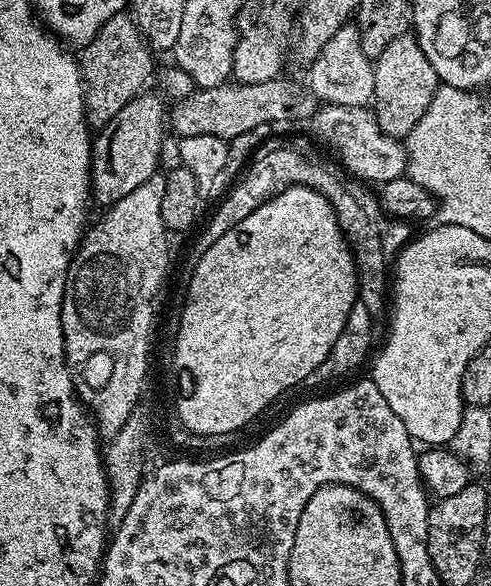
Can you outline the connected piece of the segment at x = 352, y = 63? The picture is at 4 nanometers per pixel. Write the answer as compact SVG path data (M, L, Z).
M350 23L331 35L329 42L308 66L310 77L307 85L318 102L339 107L366 107L372 102L375 91L373 66L371 58L363 55L356 24Z

